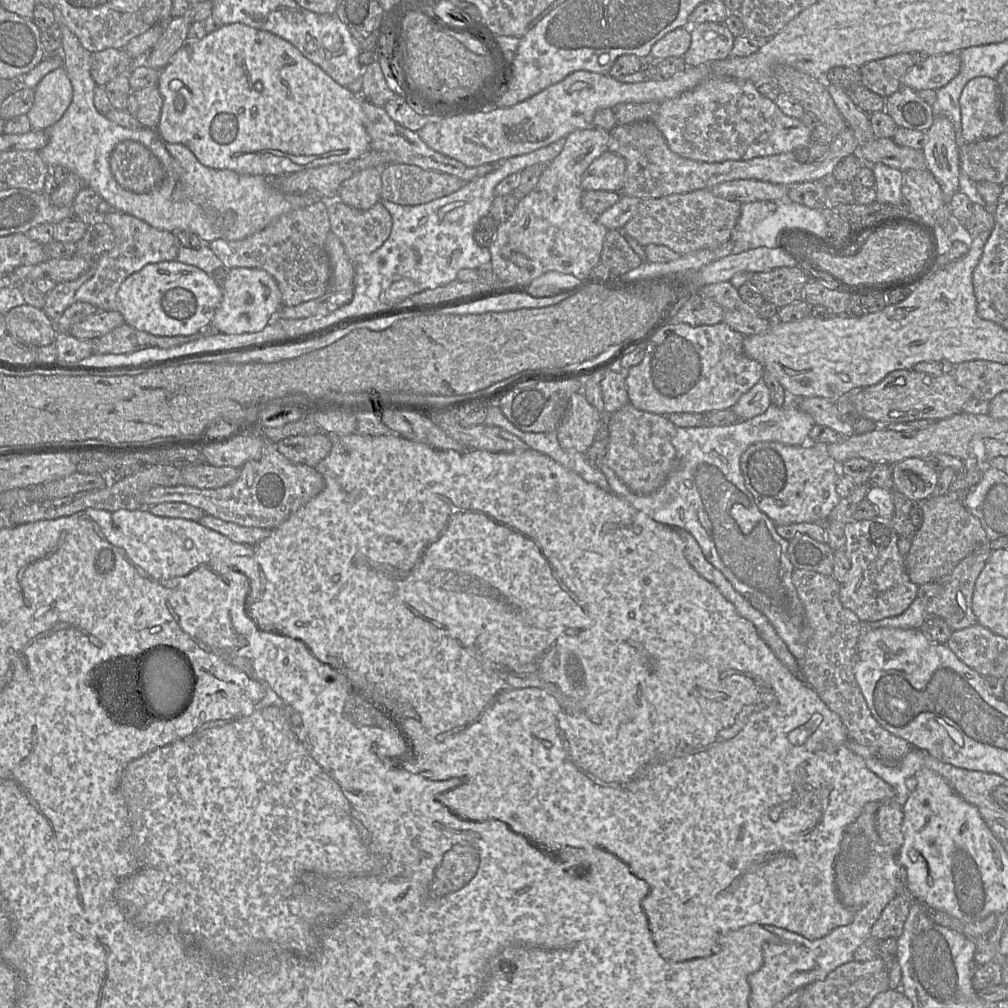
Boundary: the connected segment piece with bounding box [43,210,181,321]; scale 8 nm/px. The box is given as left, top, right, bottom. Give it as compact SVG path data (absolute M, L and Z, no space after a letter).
M109 210L93 221L107 223L115 234L114 247L94 258L89 270L73 281L57 283L45 294L44 313L52 321L57 321L64 311L76 302L87 302L98 311L116 311L116 294L123 281L151 263L176 260L181 247L175 234L157 229L143 220L122 212Z

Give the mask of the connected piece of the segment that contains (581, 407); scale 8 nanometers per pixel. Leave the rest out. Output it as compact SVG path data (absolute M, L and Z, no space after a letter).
M574 393L556 431L560 445L586 453L595 440L600 420L601 413L588 402L584 393Z

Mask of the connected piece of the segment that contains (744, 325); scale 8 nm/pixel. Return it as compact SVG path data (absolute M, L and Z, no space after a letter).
M730 281L708 284L696 293L716 302L723 311L723 322L744 336L767 331L773 321L762 318L757 309L744 302Z

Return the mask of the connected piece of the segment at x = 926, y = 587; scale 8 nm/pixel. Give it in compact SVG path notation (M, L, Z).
M988 541L988 543L982 544L959 562L947 576L920 585L917 595L923 601L926 612L944 619L952 631L961 630L977 624L977 618L972 610L973 591L975 582L991 553L992 549Z

